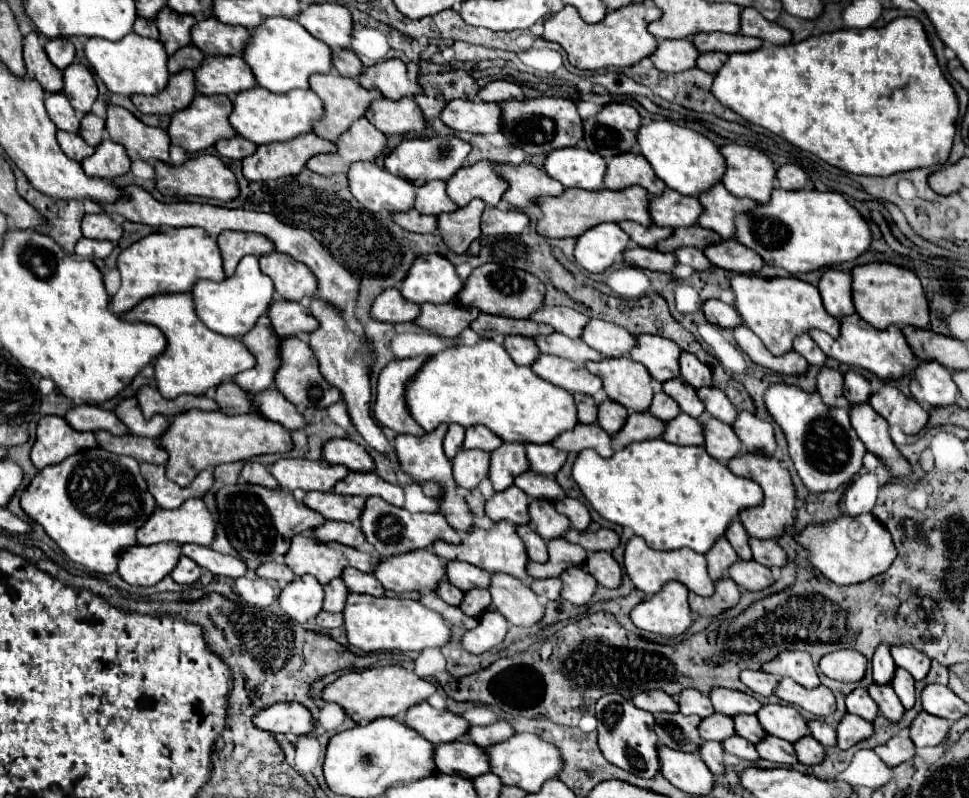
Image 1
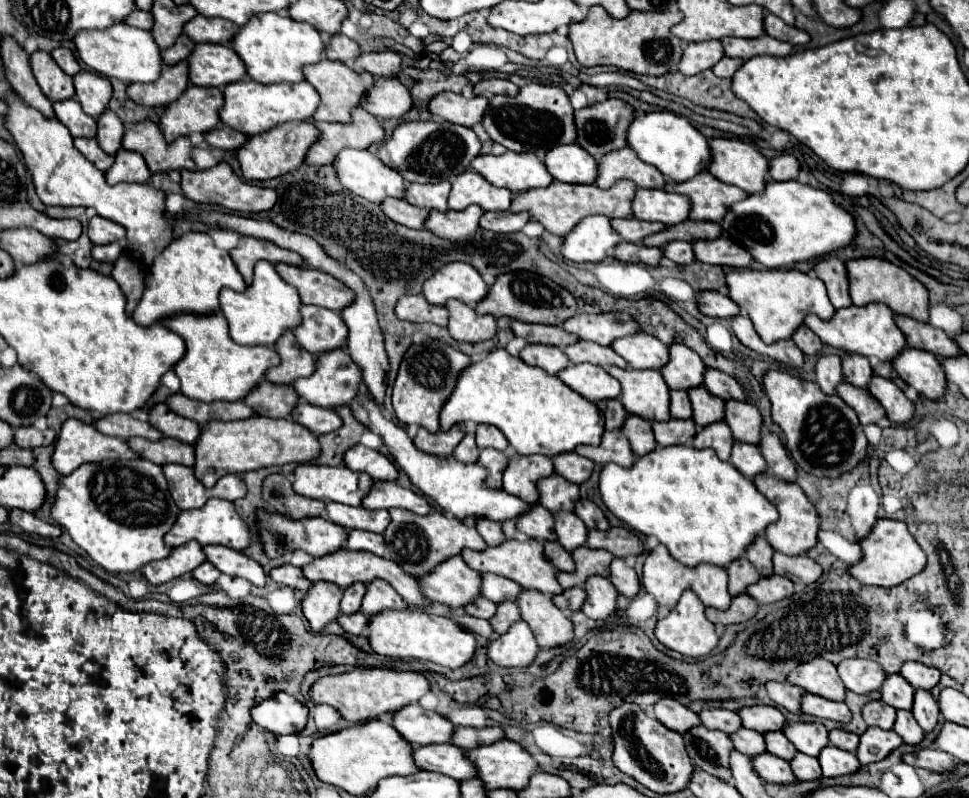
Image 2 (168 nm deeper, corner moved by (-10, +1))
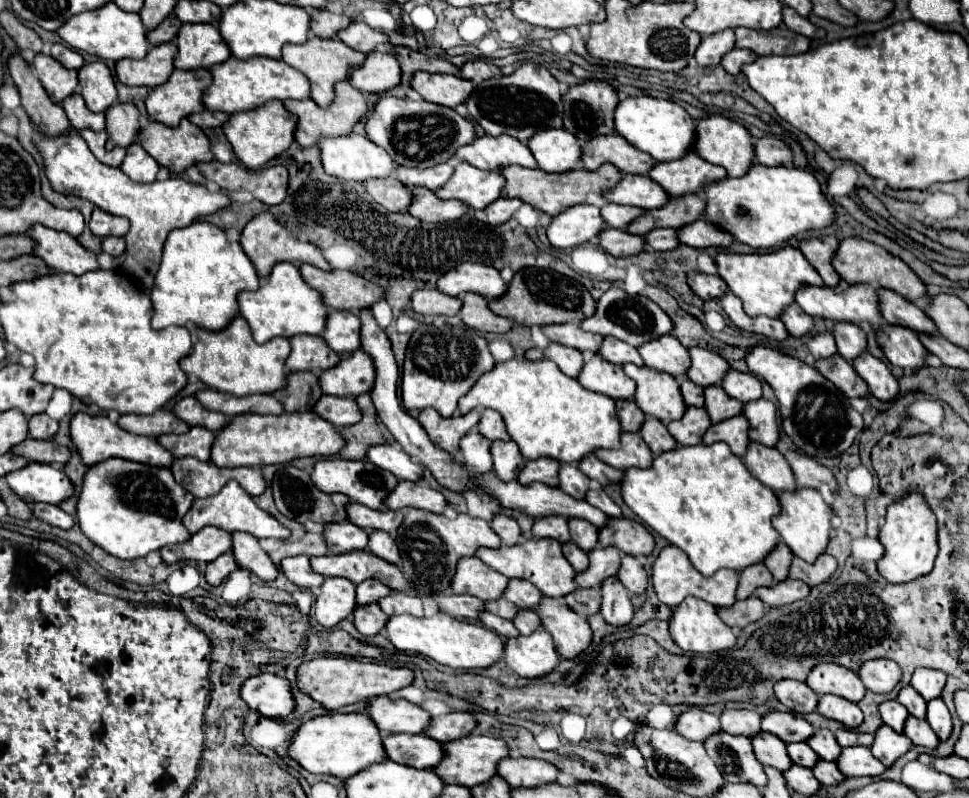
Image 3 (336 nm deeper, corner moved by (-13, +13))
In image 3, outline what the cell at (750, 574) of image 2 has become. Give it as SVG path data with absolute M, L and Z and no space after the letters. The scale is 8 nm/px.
M755 564L739 572L739 588L737 588L737 600L749 598L757 588L761 586L775 586L773 576L765 568L765 564Z

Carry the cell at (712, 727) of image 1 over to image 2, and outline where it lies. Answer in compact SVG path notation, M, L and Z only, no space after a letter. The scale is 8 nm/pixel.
M742 726L742 730L736 730L734 734L730 734L730 740L734 742L734 748L746 756L766 752L766 744L764 744L762 734L754 732L754 730L746 730L744 726Z

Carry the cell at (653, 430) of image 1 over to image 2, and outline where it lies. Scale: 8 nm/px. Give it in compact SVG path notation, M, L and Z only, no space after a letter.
M666 420L666 422L652 422L652 432L658 446L670 444L690 444L692 436L696 434L696 422L690 420Z

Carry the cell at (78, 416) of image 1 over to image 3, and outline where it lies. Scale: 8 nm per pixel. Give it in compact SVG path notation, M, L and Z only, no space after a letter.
M157 410L153 416L135 416L135 414L123 414L119 420L119 426L127 432L139 434L139 436L151 436L157 438L161 434L183 434L191 426L177 418L173 412L167 410Z

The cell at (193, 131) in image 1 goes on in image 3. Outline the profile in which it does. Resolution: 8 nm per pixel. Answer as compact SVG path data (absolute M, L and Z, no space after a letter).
M205 68L173 70L169 80L155 86L145 98L149 118L153 122L177 126L181 118L203 108L201 94L209 84L211 72Z

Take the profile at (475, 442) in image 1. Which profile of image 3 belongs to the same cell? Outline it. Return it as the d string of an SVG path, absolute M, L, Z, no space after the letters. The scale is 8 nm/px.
M483 410L481 422L479 422L479 432L491 442L493 440L509 440L509 434L505 430L505 422L503 422L501 414L495 410Z

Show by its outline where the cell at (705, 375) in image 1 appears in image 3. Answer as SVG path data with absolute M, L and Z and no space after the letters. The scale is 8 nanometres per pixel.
M731 370L731 372L723 378L721 386L725 388L725 392L727 392L731 398L737 398L737 400L743 402L743 404L761 398L761 382L759 382L753 374L743 374L743 372Z

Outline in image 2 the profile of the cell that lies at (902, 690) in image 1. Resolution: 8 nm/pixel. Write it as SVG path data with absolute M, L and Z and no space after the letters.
M916 690L914 706L912 706L916 722L922 726L924 732L930 732L938 722L938 702L932 698L928 690Z

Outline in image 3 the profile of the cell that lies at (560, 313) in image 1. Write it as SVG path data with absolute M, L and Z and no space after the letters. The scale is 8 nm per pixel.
M611 288L607 290L601 300L597 302L597 312L591 318L585 318L585 322L579 324L585 332L593 332L593 334L601 334L601 336L613 336L619 338L635 348L639 348L641 344L653 340L653 338L661 338L665 334L673 332L673 322L671 318L649 298L645 296L631 296L621 288Z

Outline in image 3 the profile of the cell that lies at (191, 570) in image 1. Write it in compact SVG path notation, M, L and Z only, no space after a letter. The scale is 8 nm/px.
M227 552L227 554L221 554L217 560L213 560L213 562L207 564L205 578L207 578L209 586L219 586L237 568L239 568L239 564L233 558L233 552Z

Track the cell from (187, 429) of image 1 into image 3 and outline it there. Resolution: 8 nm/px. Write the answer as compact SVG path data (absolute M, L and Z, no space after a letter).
M283 412L281 416L273 414L239 414L235 416L223 430L217 432L211 462L221 468L239 468L239 466L267 466L267 464L287 464L295 458L307 458L307 456L335 456L337 450L345 446L345 440L341 438L341 432L319 418L315 412Z

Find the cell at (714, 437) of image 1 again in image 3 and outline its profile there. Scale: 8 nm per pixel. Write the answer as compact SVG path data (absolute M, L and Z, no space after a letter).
M751 442L747 448L747 454L743 456L743 462L765 486L775 490L777 494L797 490L793 470L783 458L783 454L777 452L777 448Z

